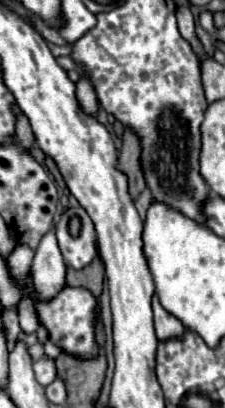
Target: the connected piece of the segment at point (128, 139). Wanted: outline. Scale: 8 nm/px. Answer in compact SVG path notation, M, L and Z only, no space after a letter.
M127 130L123 134L123 140L121 140L121 152L119 152L119 162L117 162L117 168L119 172L123 172L129 180L129 194L131 194L131 200L137 200L137 196L141 194L141 190L145 188L145 180L143 180L143 172L141 172L141 166L139 166L139 154L141 154L141 148L139 148L139 140L137 136Z

